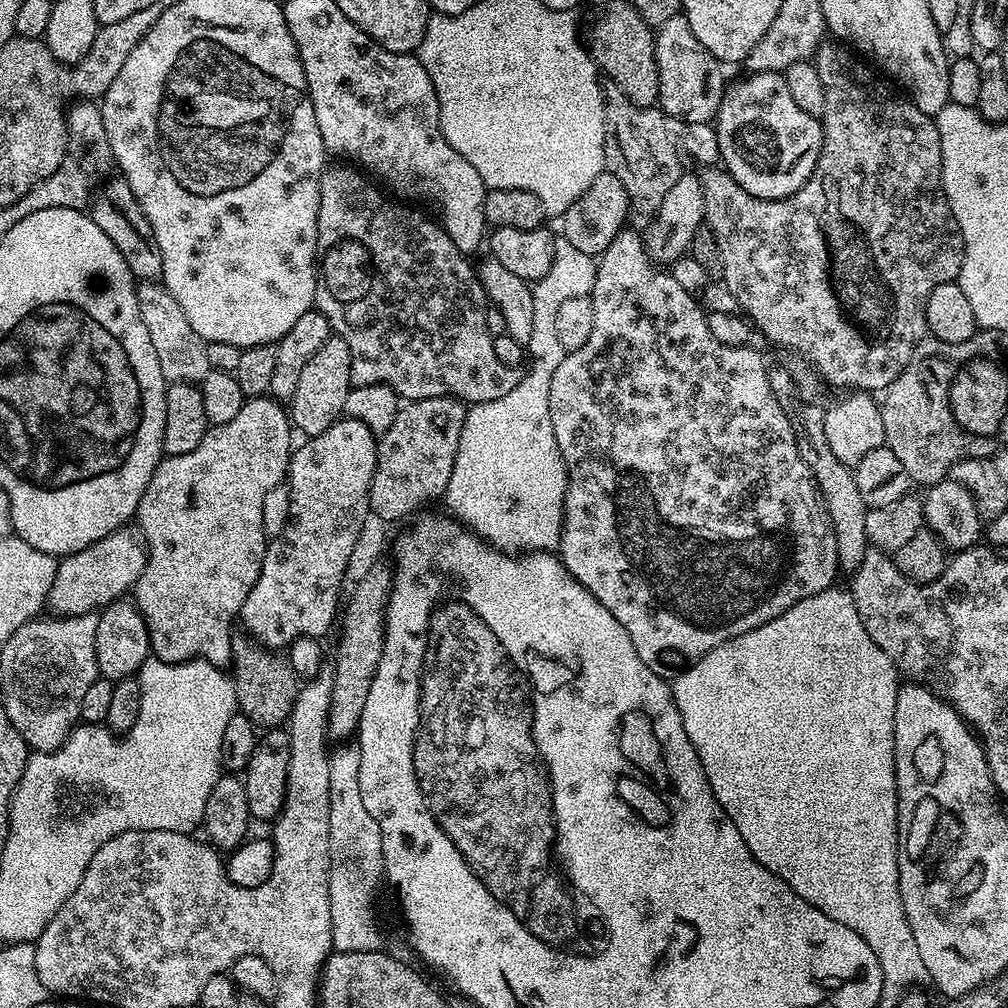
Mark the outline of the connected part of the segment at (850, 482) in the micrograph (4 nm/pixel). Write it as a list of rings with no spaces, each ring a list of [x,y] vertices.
[[[773,367],[768,377],[770,390],[774,390],[774,398],[778,398],[778,406],[782,406],[786,418],[790,418],[798,454],[802,454],[802,460],[806,462],[806,466],[810,466],[812,476],[816,479],[824,511],[828,514],[828,520],[832,523],[832,532],[836,536],[840,572],[851,574],[858,566],[862,566],[862,558],[870,551],[866,538],[866,514],[869,509],[866,502],[862,502],[862,493],[858,491],[856,473],[849,465],[838,462],[834,450],[830,450],[830,445],[826,442],[824,408],[821,405],[807,404],[800,397],[800,388],[786,369]]]

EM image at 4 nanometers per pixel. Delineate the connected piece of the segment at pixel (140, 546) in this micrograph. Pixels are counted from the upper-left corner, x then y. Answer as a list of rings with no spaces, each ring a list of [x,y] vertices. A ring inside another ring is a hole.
[[[122,527],[117,532],[106,534],[106,538],[98,538],[98,542],[86,546],[86,550],[78,550],[74,554],[63,557],[57,563],[52,589],[46,601],[47,607],[49,609],[52,607],[51,611],[55,615],[81,616],[87,612],[99,613],[100,609],[105,608],[107,604],[127,597],[135,589],[138,578],[148,561],[148,550],[143,539],[135,531],[134,533],[128,531],[127,527]]]

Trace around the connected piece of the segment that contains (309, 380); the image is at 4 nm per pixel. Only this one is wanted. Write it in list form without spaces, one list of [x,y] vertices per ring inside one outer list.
[[[335,334],[329,336],[322,346],[318,346],[318,354],[306,362],[302,375],[298,378],[298,390],[294,390],[290,401],[290,419],[297,433],[307,438],[322,434],[334,421],[341,419],[346,406],[346,394],[353,387],[350,382],[350,346]]]

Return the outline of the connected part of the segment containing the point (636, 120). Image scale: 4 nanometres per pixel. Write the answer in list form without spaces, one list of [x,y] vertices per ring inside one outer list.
[[[604,84],[604,109],[606,110],[606,134],[604,135],[604,166],[626,186],[628,202],[633,213],[641,212],[651,218],[662,206],[662,198],[670,194],[674,182],[682,174],[682,152],[668,129],[669,117],[659,107],[647,110],[634,106],[618,86]]]

